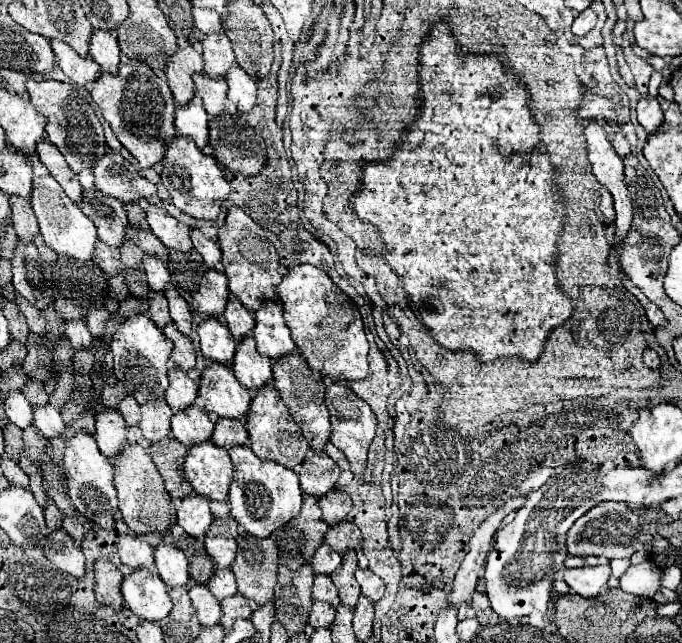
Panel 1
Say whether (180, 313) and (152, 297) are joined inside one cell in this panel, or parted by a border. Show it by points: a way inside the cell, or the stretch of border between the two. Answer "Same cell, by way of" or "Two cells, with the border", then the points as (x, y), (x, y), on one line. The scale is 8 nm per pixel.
Two cells, with the border (164, 291), (165, 298), (167, 298), (168, 300), (168, 311), (171, 315), (172, 321)

